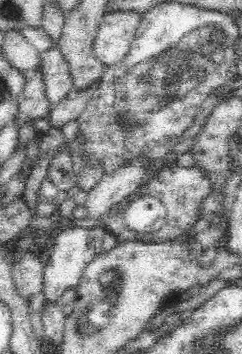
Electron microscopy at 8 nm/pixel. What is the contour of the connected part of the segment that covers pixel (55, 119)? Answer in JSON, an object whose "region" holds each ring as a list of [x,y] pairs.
{"region":[[[93,85],[91,88],[80,93],[70,91],[61,102],[52,105],[47,115],[47,118],[49,118],[49,126],[51,126],[50,128],[61,131],[65,124],[75,121],[82,110],[85,110],[85,102],[89,100],[91,92],[95,88],[97,88],[97,85]]]}

